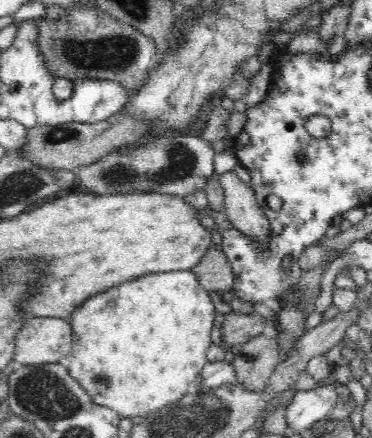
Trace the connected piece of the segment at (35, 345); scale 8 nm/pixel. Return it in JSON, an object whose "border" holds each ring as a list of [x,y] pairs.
{"border":[[[32,317],[16,336],[16,365],[40,366],[64,361],[73,346],[71,322],[54,317]]]}

